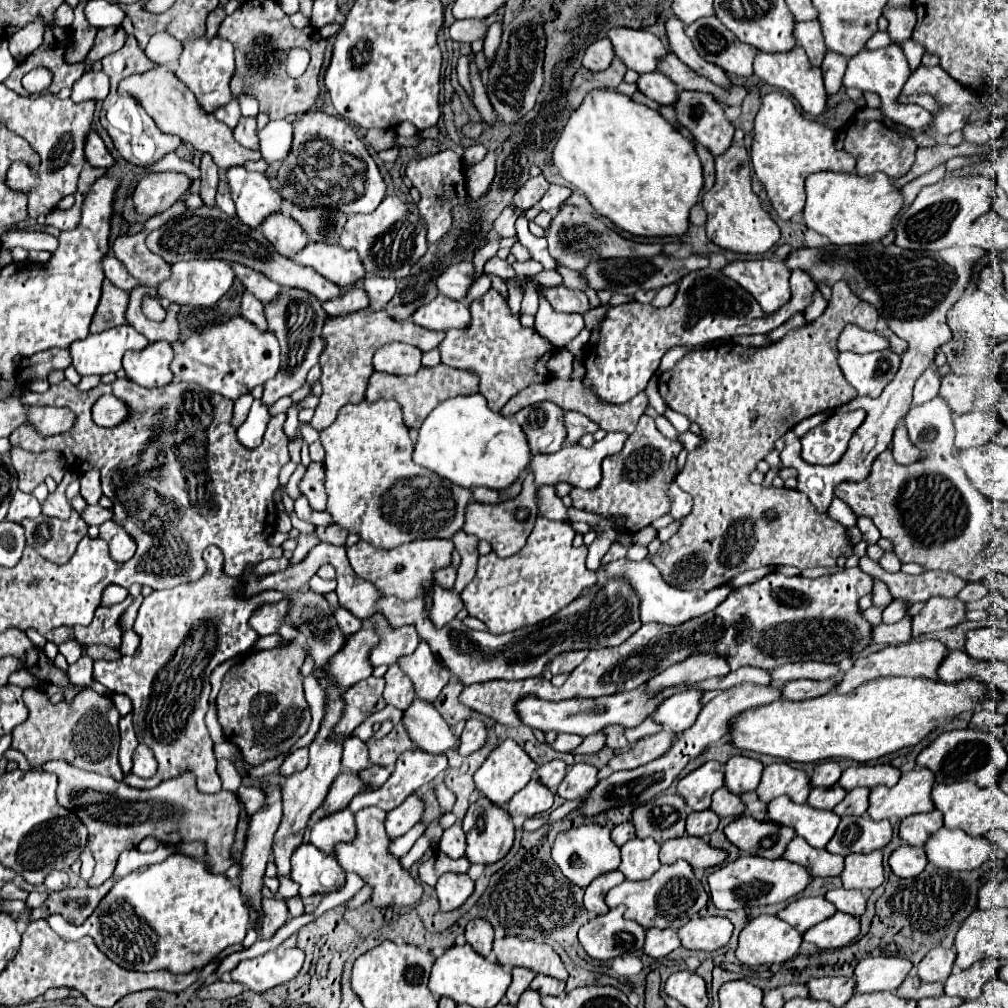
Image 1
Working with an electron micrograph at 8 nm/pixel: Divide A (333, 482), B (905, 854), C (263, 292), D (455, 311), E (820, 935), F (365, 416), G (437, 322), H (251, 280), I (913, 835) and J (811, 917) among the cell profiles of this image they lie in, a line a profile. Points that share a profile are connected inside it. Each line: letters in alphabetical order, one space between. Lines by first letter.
A F
B
C H
D G
E
I
J

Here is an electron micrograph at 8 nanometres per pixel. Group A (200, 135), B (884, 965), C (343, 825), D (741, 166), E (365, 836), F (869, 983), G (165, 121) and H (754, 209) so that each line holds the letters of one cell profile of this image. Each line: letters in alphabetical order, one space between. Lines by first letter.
A G
B F
C
D H
E

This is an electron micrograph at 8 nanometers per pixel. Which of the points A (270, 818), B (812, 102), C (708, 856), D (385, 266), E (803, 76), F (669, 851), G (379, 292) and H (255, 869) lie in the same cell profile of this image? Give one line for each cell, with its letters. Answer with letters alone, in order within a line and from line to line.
A H
B E
C F
D
G

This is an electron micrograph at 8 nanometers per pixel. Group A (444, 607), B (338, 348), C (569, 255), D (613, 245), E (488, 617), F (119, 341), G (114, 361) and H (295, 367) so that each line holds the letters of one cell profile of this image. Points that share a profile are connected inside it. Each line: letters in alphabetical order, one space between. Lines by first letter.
A
B
C D
E
F G
H

